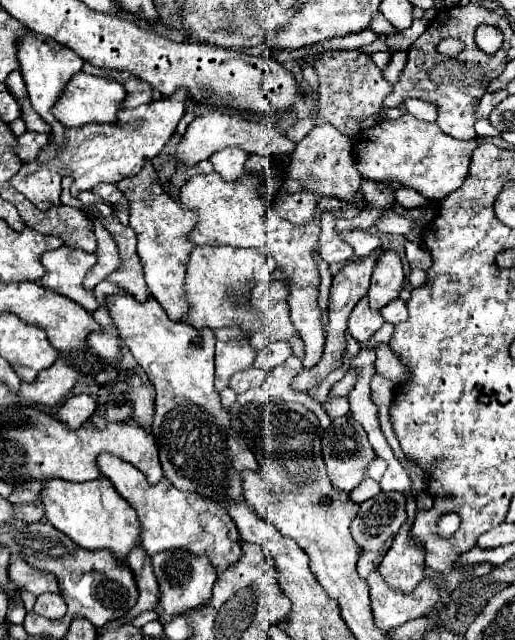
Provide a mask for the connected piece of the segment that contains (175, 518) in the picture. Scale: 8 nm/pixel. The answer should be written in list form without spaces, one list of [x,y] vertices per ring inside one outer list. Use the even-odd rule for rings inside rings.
[[[101,454],[97,458],[97,466],[103,476],[113,482],[115,490],[127,500],[127,504],[137,512],[143,530],[141,546],[149,556],[179,548],[195,556],[207,556],[217,572],[223,572],[239,562],[243,552],[239,546],[239,532],[223,506],[213,504],[211,500],[205,500],[197,494],[181,492],[165,478],[159,484],[151,486],[141,470],[111,454]]]

